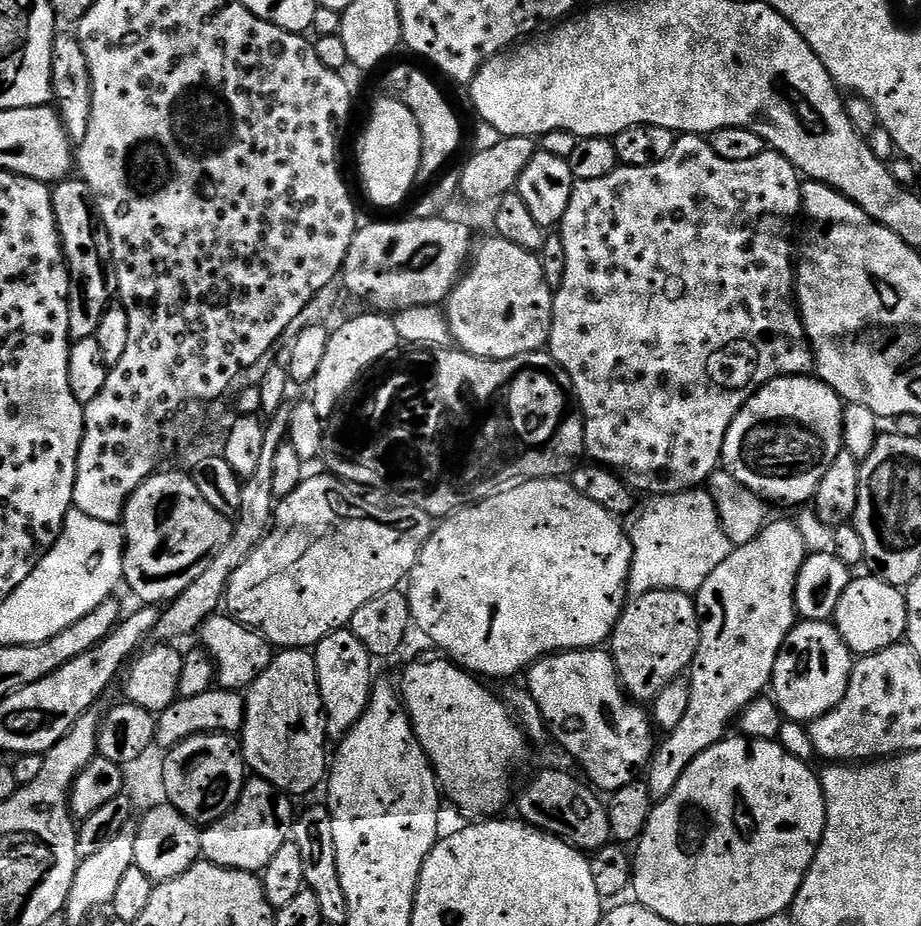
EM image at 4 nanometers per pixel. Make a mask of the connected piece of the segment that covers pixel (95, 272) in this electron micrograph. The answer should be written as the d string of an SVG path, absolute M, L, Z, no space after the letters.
M65 178L59 181L52 188L52 205L72 282L72 292L68 296L70 306L68 334L73 341L78 341L96 335L98 322L102 322L102 314L114 300L114 265L110 234L98 214L96 203L92 201L90 186L86 186L84 180Z

